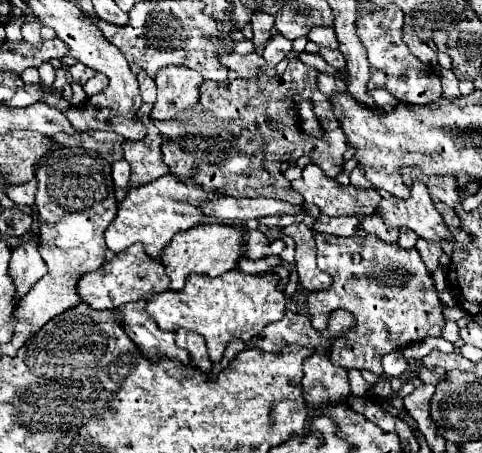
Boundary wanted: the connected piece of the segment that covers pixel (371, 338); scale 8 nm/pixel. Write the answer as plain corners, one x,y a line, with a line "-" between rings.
358,230
354,236
350,238
340,238
340,236
328,236
328,234
316,234
316,246
318,246
318,266
328,272
334,282
328,290
324,292
312,292
308,296
308,312
312,318
312,326
316,330
324,330
328,324
328,316
332,310
336,308
344,308
350,310
356,318
356,328
352,328
348,334
344,334
342,338
336,338
332,342
332,350
330,350
330,360
334,366
342,366
342,368
368,368
372,370
376,376
382,378
382,382
378,382
376,386
382,386
384,380
384,372
382,372
382,356
392,352
392,350
404,350
412,344
422,342
428,336
440,336
442,328
444,328
444,316
442,316
442,308
438,302
438,294
434,288
434,280
428,274
420,254
416,248
410,250
402,250
398,244
384,244
380,242
374,234
368,234
364,230

